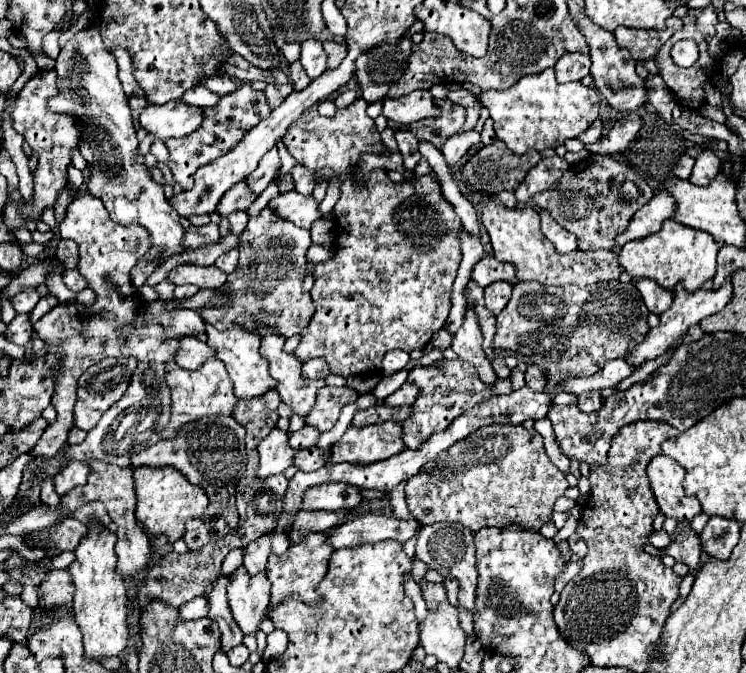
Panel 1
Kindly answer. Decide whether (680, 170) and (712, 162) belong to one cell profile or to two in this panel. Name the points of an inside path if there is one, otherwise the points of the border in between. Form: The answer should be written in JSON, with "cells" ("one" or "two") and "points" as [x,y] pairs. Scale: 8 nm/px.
{"cells":"two","points":[[688,180],[690,174],[692,173],[692,168],[694,167],[695,159]]}

